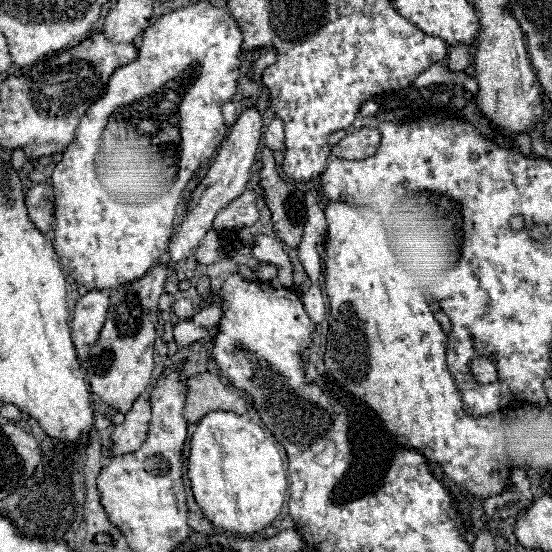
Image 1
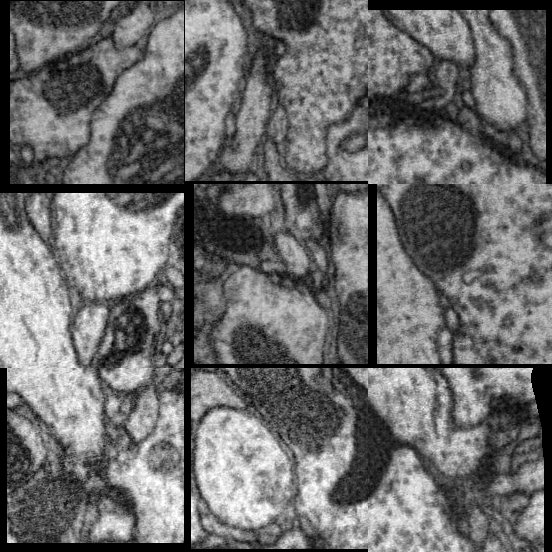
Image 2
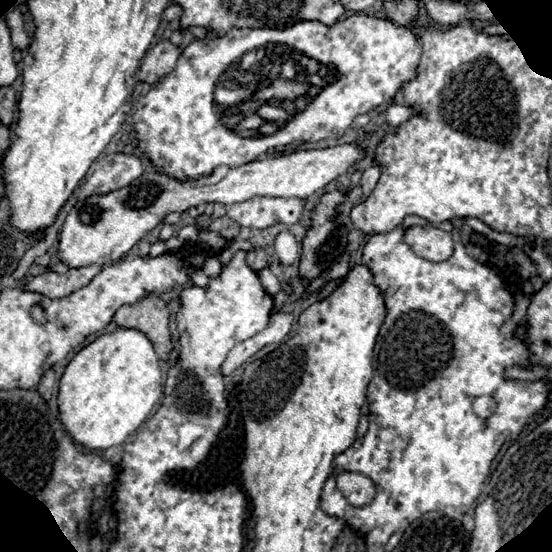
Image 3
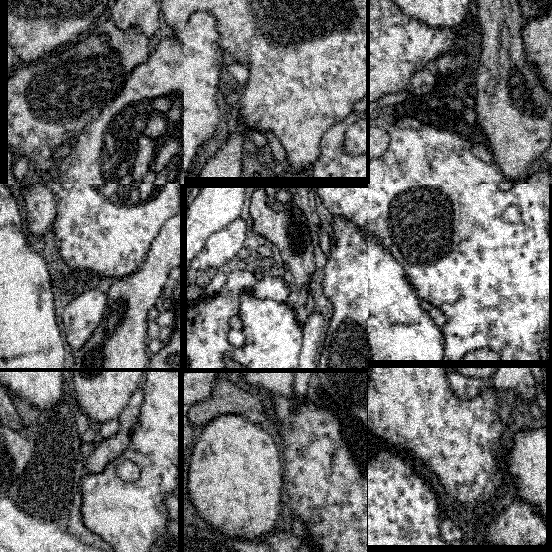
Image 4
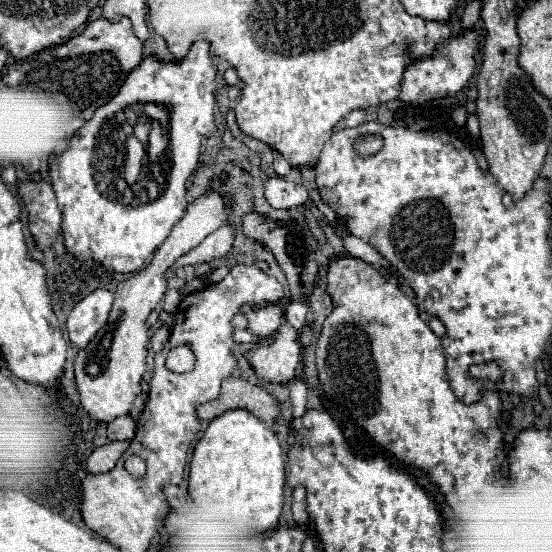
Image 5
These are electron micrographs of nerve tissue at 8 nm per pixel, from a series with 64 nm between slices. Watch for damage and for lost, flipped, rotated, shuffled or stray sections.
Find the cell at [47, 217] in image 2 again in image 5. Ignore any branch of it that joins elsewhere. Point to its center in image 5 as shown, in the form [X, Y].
[45, 219]

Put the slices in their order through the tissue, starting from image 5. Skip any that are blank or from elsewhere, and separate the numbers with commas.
5, 4, 3, 1, 2

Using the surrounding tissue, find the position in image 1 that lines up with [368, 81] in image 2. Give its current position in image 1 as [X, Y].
[375, 72]

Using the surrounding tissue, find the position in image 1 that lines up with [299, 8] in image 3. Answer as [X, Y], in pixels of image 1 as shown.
[104, 69]

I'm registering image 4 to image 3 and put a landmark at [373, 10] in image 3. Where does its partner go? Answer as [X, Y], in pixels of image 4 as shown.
[166, 18]

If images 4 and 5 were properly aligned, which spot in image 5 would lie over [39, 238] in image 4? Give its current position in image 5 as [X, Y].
[44, 238]

